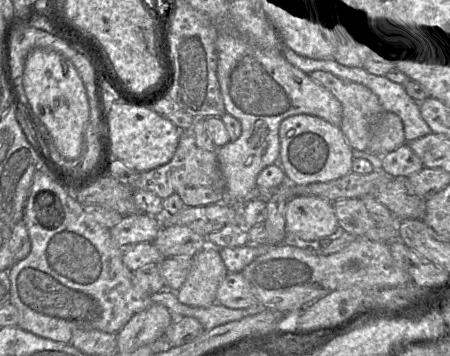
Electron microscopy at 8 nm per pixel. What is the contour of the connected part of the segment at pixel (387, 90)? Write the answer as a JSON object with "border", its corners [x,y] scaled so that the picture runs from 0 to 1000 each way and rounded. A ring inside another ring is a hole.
{"border":[[[629,118],[622,121],[622,140],[642,177],[680,208],[689,208],[698,197],[716,197],[733,202],[760,225],[804,236],[820,247],[840,272],[853,315],[878,317],[891,334],[902,399],[958,374],[956,360],[933,320],[929,289],[902,261],[891,236],[869,228],[851,211],[827,205],[802,188],[773,188],[760,183],[742,166],[698,166],[667,154]]]}

